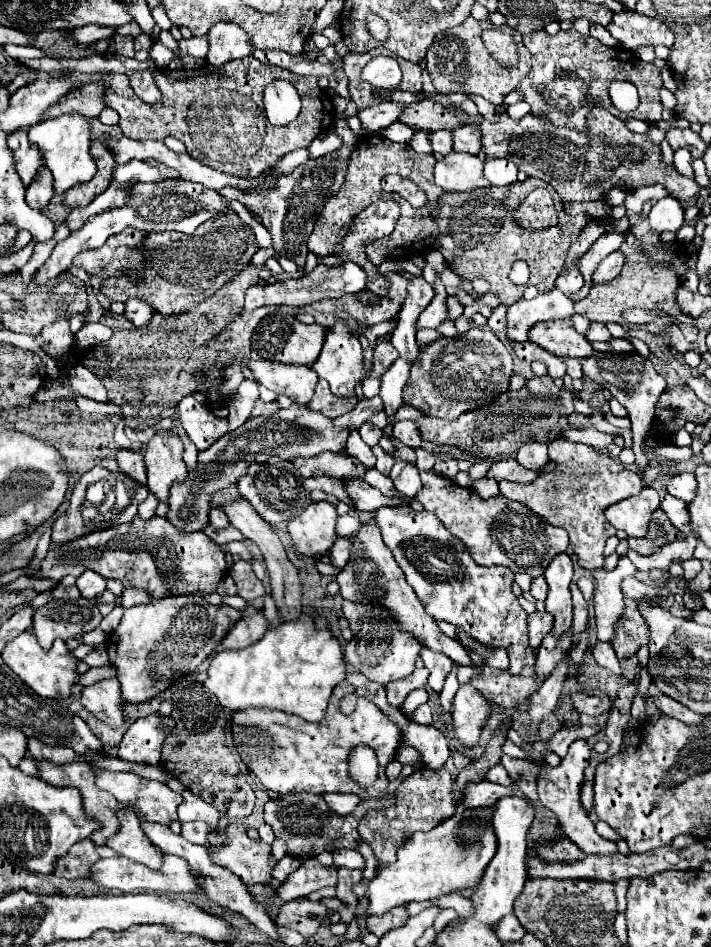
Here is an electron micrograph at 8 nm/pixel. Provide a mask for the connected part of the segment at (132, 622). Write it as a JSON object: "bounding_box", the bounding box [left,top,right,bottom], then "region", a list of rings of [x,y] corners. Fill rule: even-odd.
{"bounding_box":[107,594,241,704],"region":[[[185,594],[185,596],[167,596],[155,604],[139,604],[133,608],[125,608],[123,618],[119,626],[109,634],[107,638],[107,652],[109,652],[109,662],[117,670],[117,678],[121,682],[121,694],[125,702],[139,704],[145,700],[155,698],[161,694],[165,688],[169,688],[177,678],[191,674],[213,650],[215,646],[223,640],[225,632],[241,620],[241,612],[231,608],[231,606],[213,606],[205,598],[197,594]]]}

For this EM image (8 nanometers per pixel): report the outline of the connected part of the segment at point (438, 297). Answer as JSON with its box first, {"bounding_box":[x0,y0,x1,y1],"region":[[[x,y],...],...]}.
{"bounding_box":[417,274,447,330],"region":[[[439,274],[435,278],[435,282],[433,282],[433,290],[435,290],[435,298],[431,300],[429,308],[419,316],[417,330],[421,330],[421,328],[437,328],[443,320],[447,320],[447,306],[445,306],[447,290],[445,290]]]}

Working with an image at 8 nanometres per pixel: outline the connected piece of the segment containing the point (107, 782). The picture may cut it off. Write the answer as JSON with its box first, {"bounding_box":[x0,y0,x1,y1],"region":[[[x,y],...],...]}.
{"bounding_box":[97,770,183,826],"region":[[[97,770],[97,786],[111,792],[121,804],[137,806],[149,822],[167,826],[177,822],[177,806],[183,802],[183,796],[163,782],[153,782],[133,772]]]}

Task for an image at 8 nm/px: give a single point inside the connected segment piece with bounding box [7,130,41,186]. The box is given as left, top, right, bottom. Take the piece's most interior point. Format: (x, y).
(27, 160)

